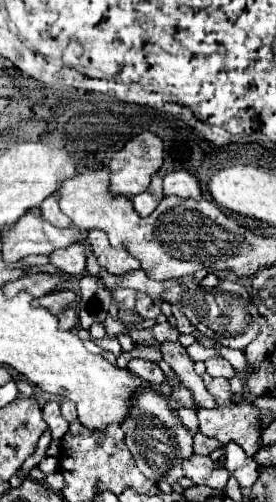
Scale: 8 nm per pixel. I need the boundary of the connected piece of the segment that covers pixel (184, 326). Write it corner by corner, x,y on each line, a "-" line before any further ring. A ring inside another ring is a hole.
173,307
173,315
175,315
175,319
177,319
177,329
179,329
179,333
185,333
185,335
195,333
195,327
189,323
189,319
187,319
177,307

